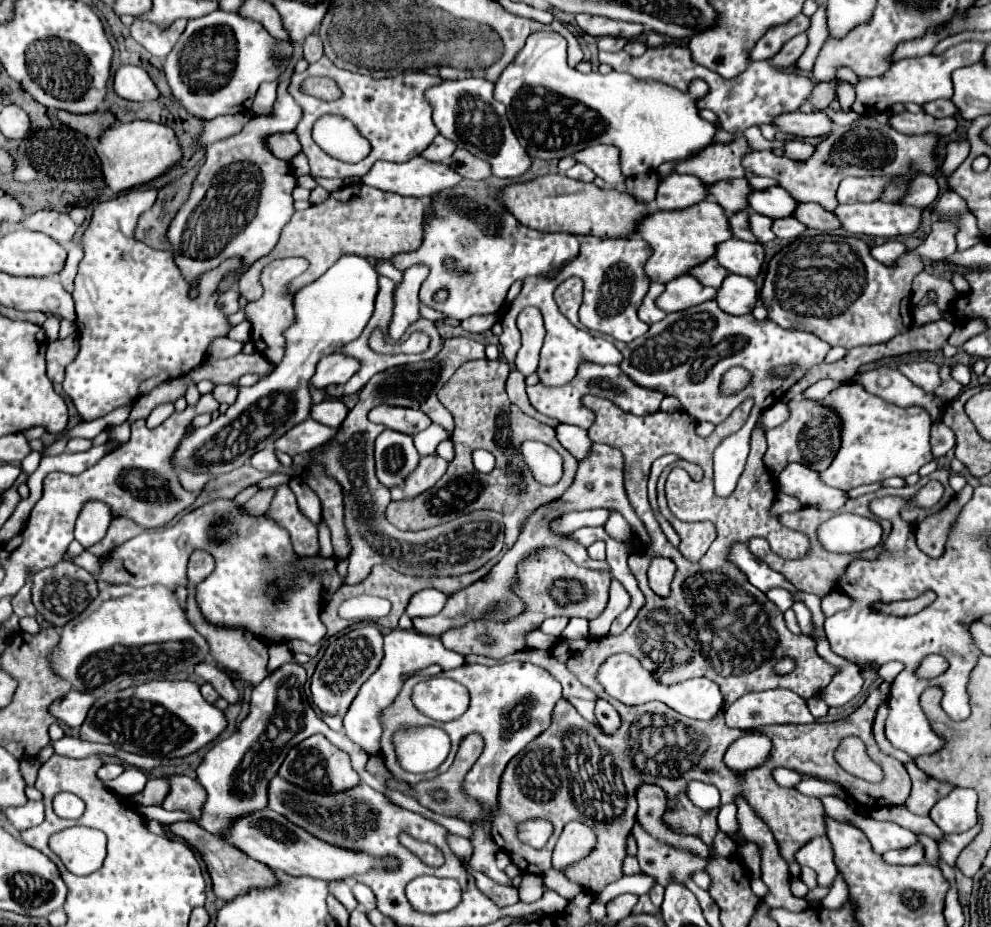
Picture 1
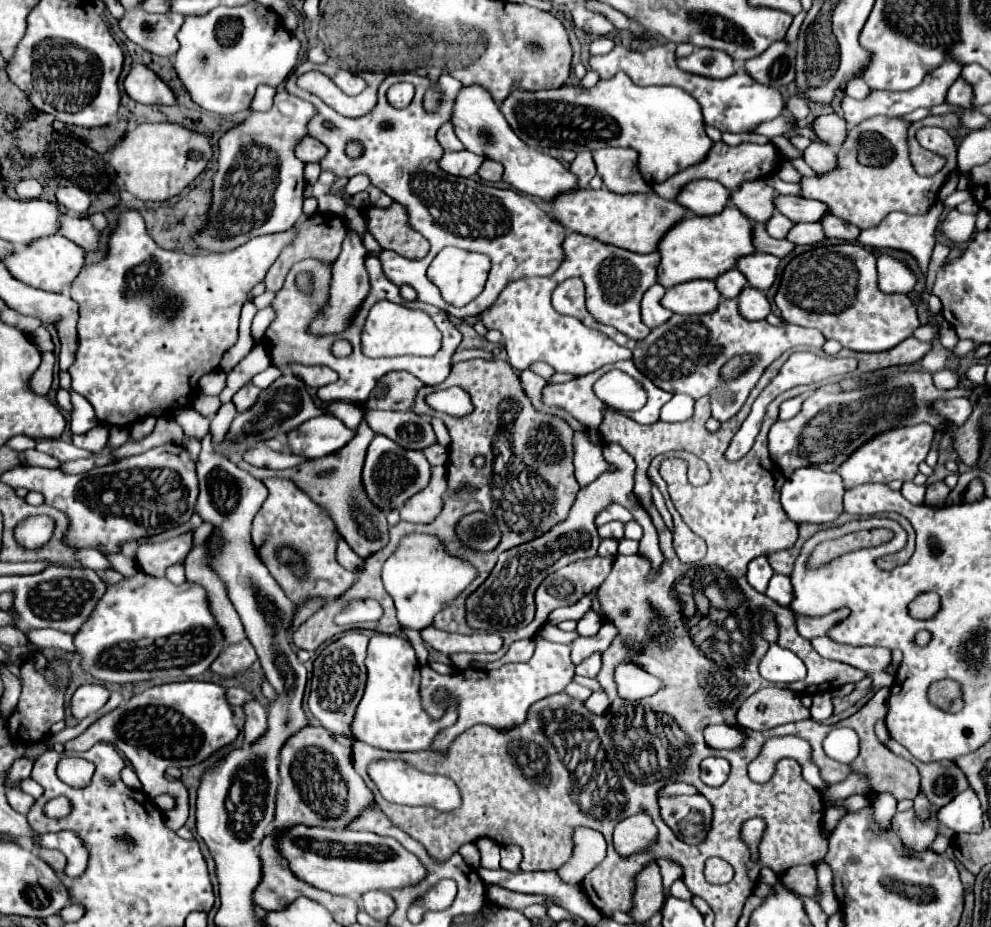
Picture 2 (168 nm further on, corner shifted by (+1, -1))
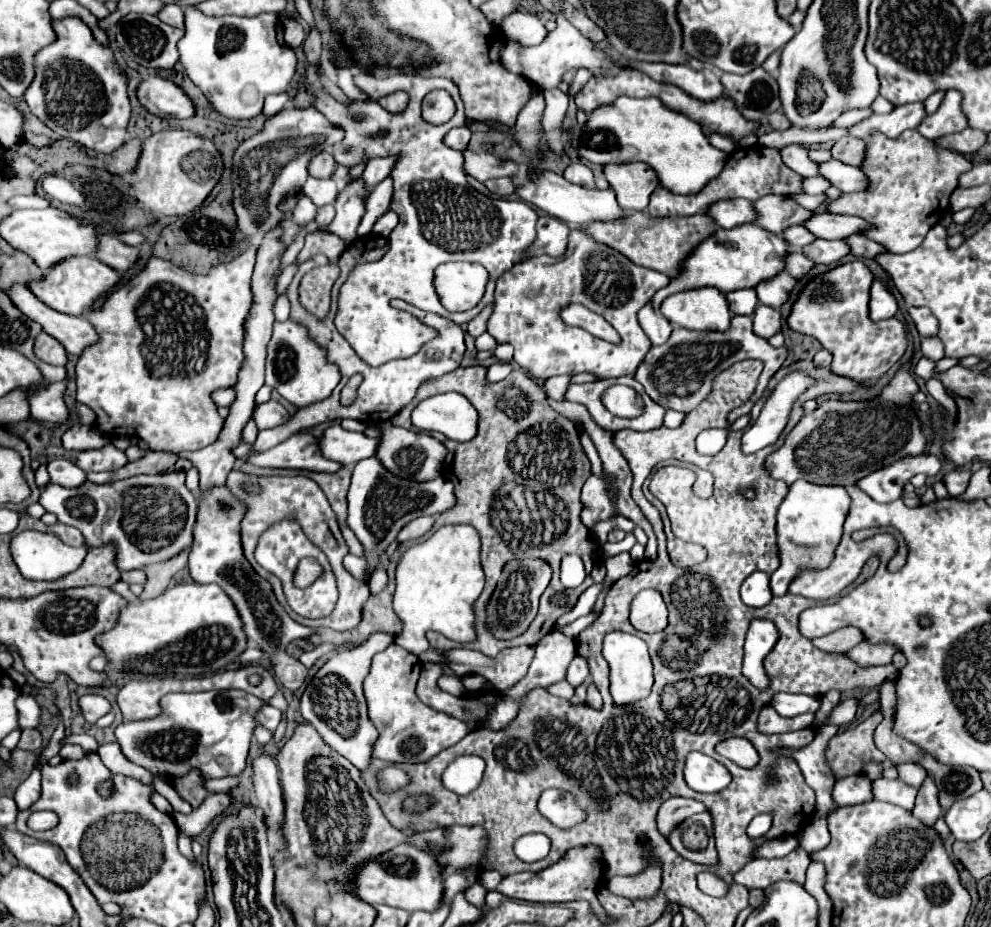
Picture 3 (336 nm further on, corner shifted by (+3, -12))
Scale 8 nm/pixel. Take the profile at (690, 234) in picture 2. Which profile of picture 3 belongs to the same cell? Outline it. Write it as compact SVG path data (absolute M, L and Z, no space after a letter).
M754 222L744 224L744 226L734 226L730 230L718 228L704 242L700 242L700 246L696 246L696 250L692 250L692 254L688 254L688 258L684 258L676 278L672 278L666 288L662 288L660 292L654 294L654 298L652 298L654 310L658 310L660 302L666 296L684 292L684 290L692 290L692 288L712 286L724 294L732 292L732 290L740 290L740 288L754 288L758 282L768 280L768 278L776 276L778 272L782 272L782 268L784 268L782 258L788 252L790 252L790 246L780 236L760 230L760 226L756 226Z

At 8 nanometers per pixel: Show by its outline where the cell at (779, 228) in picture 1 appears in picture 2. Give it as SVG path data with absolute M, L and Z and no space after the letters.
M798 223L794 227L794 231L790 231L788 239L796 245L816 247L826 239L826 235L824 235L824 229L822 229L822 223Z

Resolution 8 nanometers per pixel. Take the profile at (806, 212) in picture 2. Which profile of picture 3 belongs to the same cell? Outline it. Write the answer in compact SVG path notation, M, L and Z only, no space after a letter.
M816 212L808 222L804 222L804 228L810 234L816 234L816 238L836 240L836 238L848 238L850 234L862 232L868 224L862 218L856 216L844 216L844 214L830 214L830 212Z

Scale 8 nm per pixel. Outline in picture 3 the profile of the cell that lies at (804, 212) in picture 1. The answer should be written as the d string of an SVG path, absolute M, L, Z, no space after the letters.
M852 234L852 238L846 238L844 242L848 242L850 254L856 256L856 258L874 258L876 254L880 254L880 252L886 250L884 246L868 240L868 238L860 236L860 234Z

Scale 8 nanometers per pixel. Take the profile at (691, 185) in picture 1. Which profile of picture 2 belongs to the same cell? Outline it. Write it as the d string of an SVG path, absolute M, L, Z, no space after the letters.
M700 179L700 181L688 183L680 191L676 201L696 215L718 215L724 211L730 197L732 197L732 191L726 189L722 183Z

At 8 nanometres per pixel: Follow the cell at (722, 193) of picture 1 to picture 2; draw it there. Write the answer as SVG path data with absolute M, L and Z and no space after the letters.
M762 179L750 181L750 183L742 183L740 191L732 195L732 205L736 205L746 217L758 223L766 223L776 211L774 195L776 191Z

